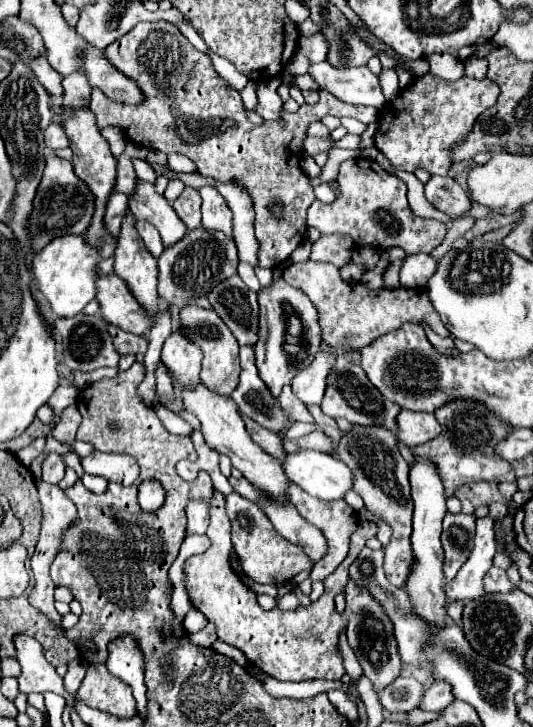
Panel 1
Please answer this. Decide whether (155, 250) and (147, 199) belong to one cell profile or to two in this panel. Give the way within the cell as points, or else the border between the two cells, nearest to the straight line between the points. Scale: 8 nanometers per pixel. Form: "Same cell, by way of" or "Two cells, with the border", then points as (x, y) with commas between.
Two cells, with the border (135, 221), (149, 222), (149, 225), (155, 226), (158, 229), (158, 232), (160, 233), (165, 248)

